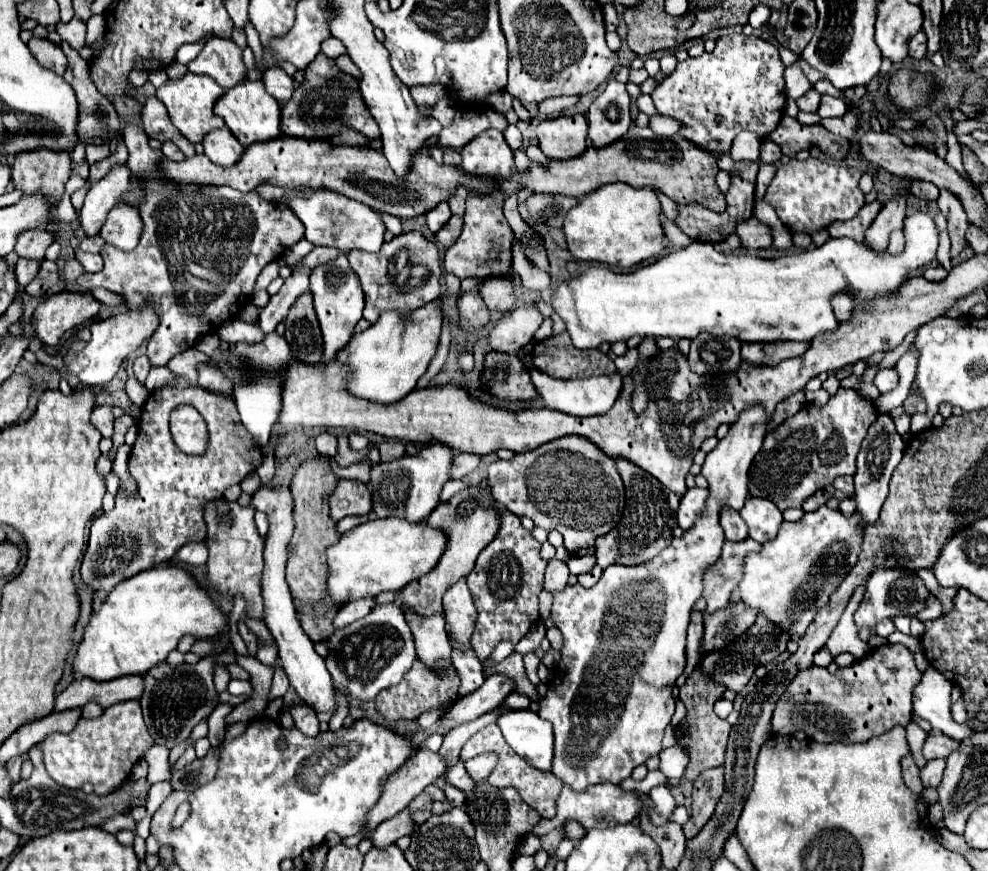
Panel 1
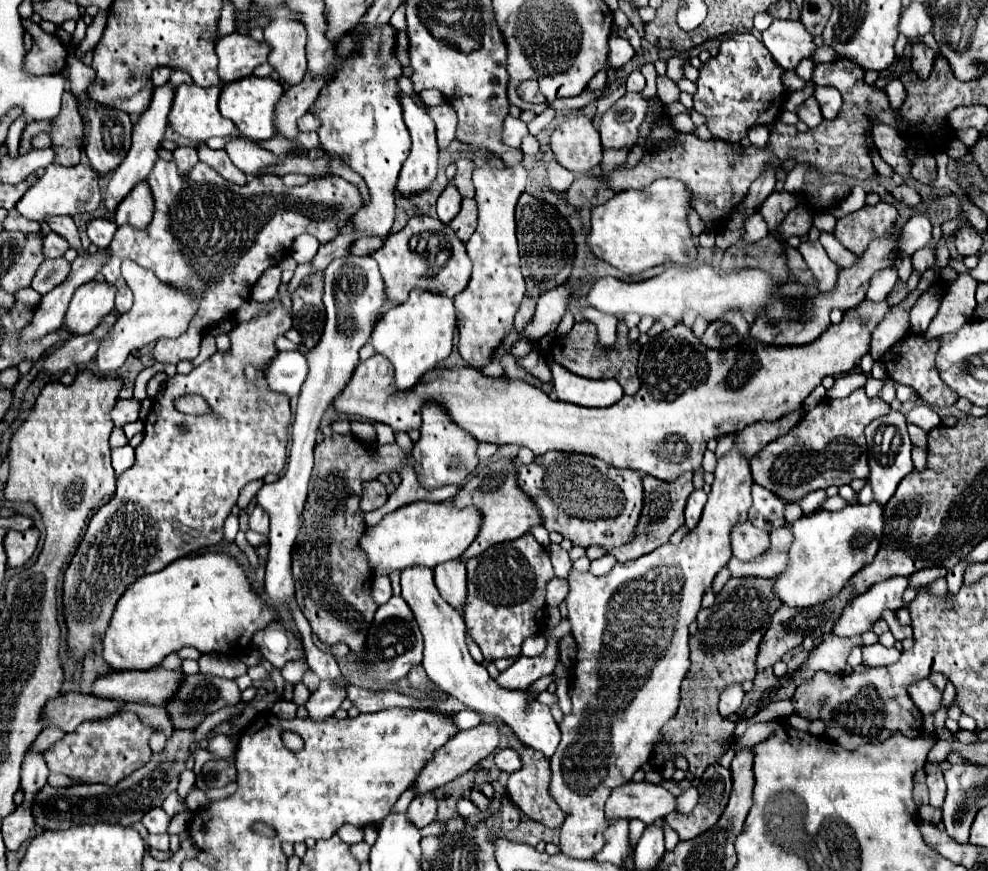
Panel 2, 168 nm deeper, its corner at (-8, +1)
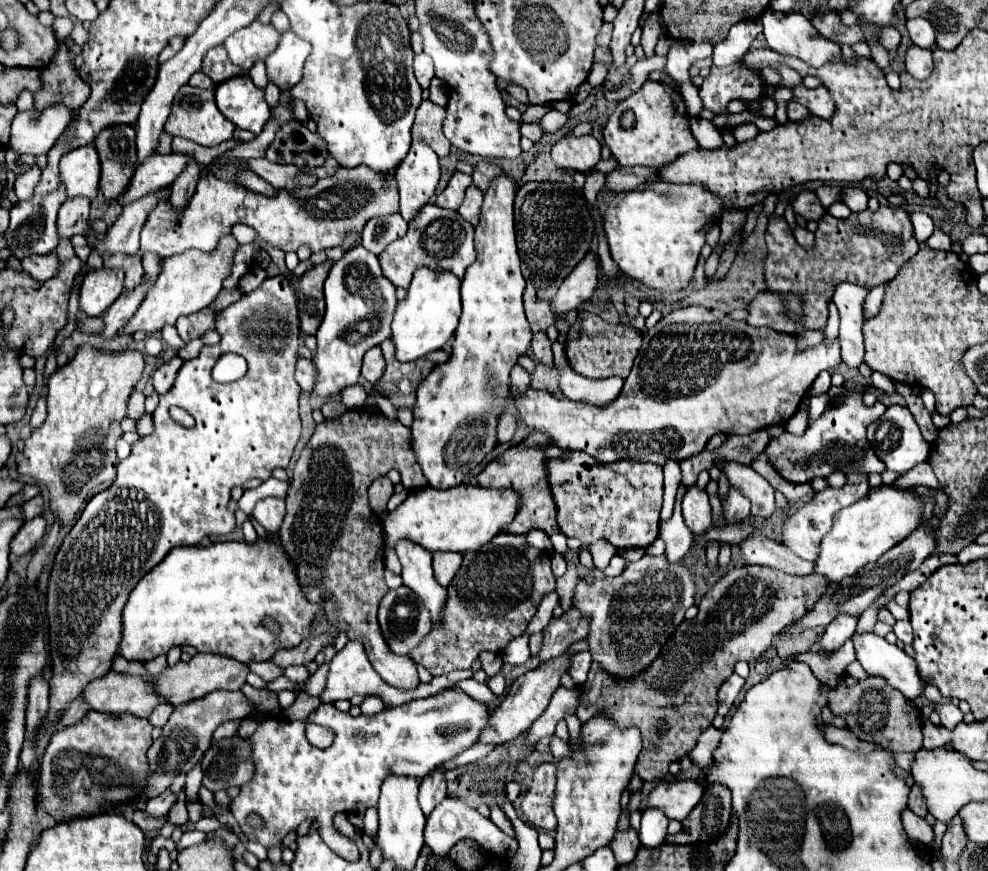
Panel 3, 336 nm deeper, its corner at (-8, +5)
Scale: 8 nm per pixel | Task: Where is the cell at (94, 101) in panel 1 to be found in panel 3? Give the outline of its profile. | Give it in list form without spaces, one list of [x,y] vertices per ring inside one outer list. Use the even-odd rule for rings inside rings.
[[[131,125],[107,127],[95,139],[95,147],[101,159],[101,193],[107,201],[117,201],[137,169],[135,129]]]

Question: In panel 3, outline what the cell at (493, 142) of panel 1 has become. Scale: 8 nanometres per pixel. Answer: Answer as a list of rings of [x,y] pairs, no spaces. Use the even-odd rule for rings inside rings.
[[[497,177],[485,193],[481,221],[475,229],[477,261],[461,283],[463,313],[455,331],[453,351],[447,363],[437,365],[417,389],[411,423],[411,447],[431,487],[459,485],[497,445],[497,421],[511,407],[507,389],[513,389],[509,373],[517,357],[531,347],[531,327],[523,313],[525,279],[515,243],[513,223],[515,187],[511,177]]]

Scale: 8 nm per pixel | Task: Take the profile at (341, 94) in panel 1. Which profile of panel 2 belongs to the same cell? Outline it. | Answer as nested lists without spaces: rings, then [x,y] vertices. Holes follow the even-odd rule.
[[[307,111],[299,121],[297,121],[297,127],[299,131],[317,131],[321,127],[321,121],[319,117],[315,117],[315,113]]]

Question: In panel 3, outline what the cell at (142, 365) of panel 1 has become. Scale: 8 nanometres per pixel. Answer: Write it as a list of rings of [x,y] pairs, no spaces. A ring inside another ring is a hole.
[[[173,357],[171,361],[163,363],[163,365],[155,371],[155,375],[153,375],[153,387],[155,387],[155,391],[157,391],[159,395],[167,393],[167,391],[173,387],[173,381],[175,381],[175,375],[177,375],[181,363],[183,363],[183,359]]]

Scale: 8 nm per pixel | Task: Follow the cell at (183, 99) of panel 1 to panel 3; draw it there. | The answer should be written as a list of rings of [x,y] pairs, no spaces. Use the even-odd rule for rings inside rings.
[[[183,85],[183,89],[179,89],[179,93],[175,95],[169,119],[165,121],[163,129],[173,137],[179,135],[179,137],[185,137],[197,145],[213,147],[213,145],[219,145],[223,141],[229,141],[233,137],[235,125],[227,117],[223,117],[221,111],[217,109],[213,89],[199,89],[199,87]]]

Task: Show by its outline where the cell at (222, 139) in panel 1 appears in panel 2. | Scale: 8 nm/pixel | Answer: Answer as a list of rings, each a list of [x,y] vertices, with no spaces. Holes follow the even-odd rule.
[[[239,135],[233,137],[225,147],[223,147],[233,161],[233,165],[243,171],[245,175],[259,175],[259,169],[265,165],[275,165],[279,163],[279,157],[273,155],[271,151],[259,147],[251,139]]]

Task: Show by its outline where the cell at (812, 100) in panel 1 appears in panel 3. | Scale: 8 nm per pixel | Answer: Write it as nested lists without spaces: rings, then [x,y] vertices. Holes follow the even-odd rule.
[[[791,99],[789,105],[787,105],[787,117],[789,117],[789,121],[799,123],[799,121],[803,121],[803,119],[809,117],[809,109],[805,105],[801,105],[801,103],[797,103],[797,101]]]

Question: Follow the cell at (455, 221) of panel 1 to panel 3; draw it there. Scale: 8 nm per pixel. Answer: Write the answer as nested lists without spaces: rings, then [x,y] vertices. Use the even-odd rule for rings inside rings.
[[[471,185],[465,193],[465,199],[463,203],[459,205],[459,213],[471,223],[471,225],[477,225],[479,223],[479,213],[481,213],[481,205],[483,205],[483,193]]]

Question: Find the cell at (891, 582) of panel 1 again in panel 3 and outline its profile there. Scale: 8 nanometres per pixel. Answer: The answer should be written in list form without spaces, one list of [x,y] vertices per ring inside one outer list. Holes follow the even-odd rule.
[[[847,613],[835,617],[835,621],[831,621],[831,625],[827,625],[825,633],[819,637],[819,645],[825,649],[825,651],[837,651],[843,641],[847,641],[853,631],[857,627],[857,617],[851,617]]]

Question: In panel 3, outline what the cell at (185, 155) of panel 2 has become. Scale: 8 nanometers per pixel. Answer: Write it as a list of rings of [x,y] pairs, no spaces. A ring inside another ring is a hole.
[[[189,163],[189,167],[173,181],[169,203],[171,203],[171,207],[173,207],[177,213],[179,213],[181,209],[185,209],[187,201],[193,197],[195,185],[197,185],[197,175],[199,175],[199,165],[197,165],[197,163]]]

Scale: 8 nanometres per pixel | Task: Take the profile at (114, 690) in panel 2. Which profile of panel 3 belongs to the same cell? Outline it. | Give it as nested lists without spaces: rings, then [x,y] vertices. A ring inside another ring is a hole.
[[[197,653],[189,663],[179,661],[173,667],[167,667],[159,675],[155,675],[155,685],[161,695],[165,695],[171,705],[181,705],[193,699],[201,699],[211,691],[225,689],[225,691],[239,691],[245,685],[245,679],[249,675],[249,667],[245,663],[239,663],[237,659],[223,657],[219,653]]]

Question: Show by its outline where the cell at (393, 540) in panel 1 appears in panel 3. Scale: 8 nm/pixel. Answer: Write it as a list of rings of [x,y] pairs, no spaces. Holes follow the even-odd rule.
[[[473,483],[455,489],[423,487],[411,491],[403,505],[383,519],[383,537],[387,547],[395,547],[399,539],[411,539],[429,551],[469,551],[479,549],[499,535],[507,523],[515,519],[519,509],[519,493],[515,489],[487,489]]]

